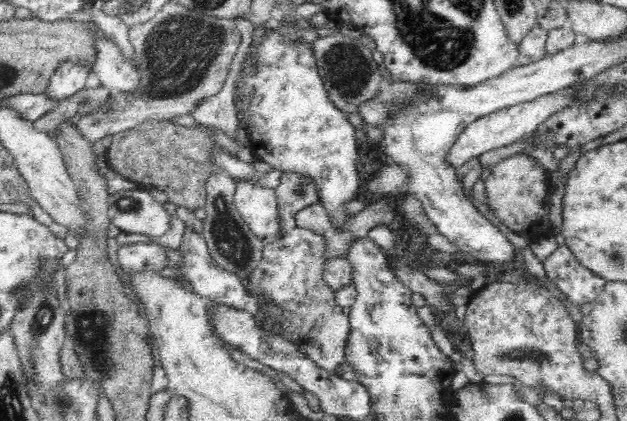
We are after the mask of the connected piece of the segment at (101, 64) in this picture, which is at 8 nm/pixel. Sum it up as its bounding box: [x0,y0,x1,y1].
[93,40,141,94]

